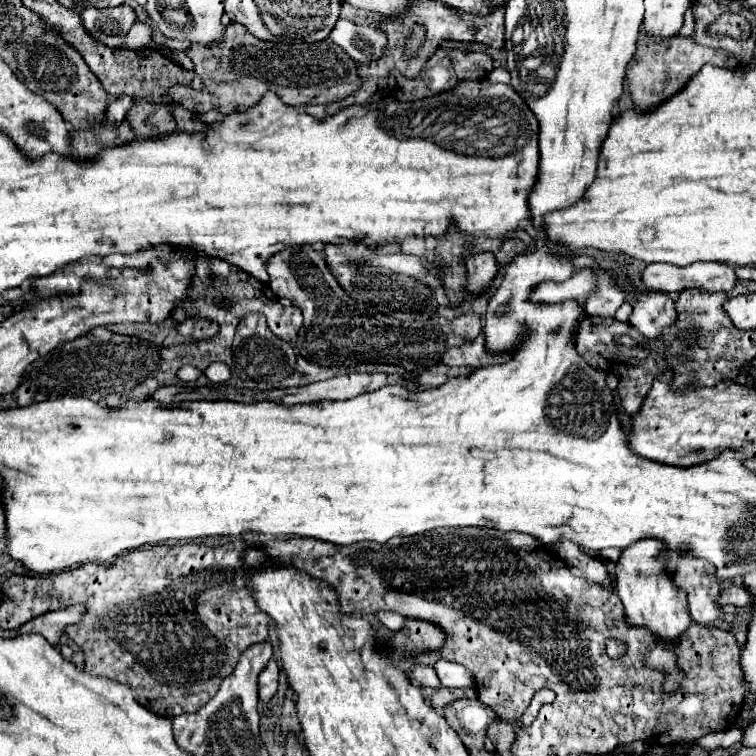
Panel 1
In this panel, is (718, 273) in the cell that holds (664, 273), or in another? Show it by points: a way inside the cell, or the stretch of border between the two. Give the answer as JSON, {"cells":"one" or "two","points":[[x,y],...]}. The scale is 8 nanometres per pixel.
{"cells":"one","points":[[691,271]]}

